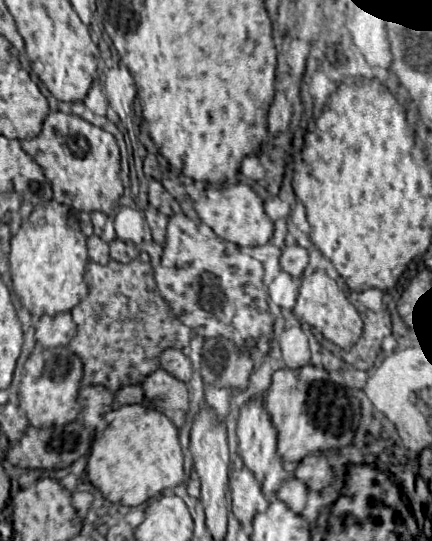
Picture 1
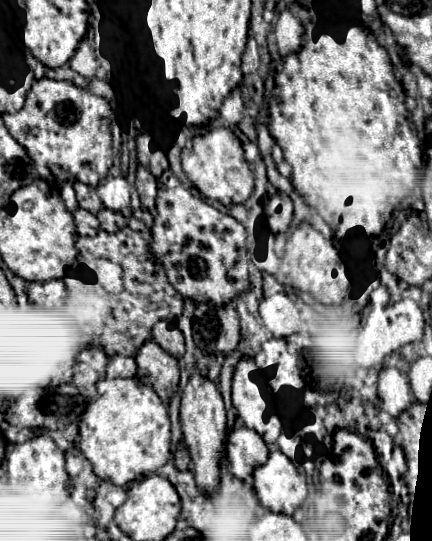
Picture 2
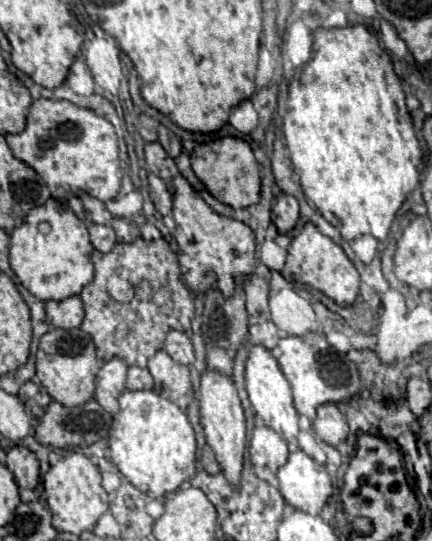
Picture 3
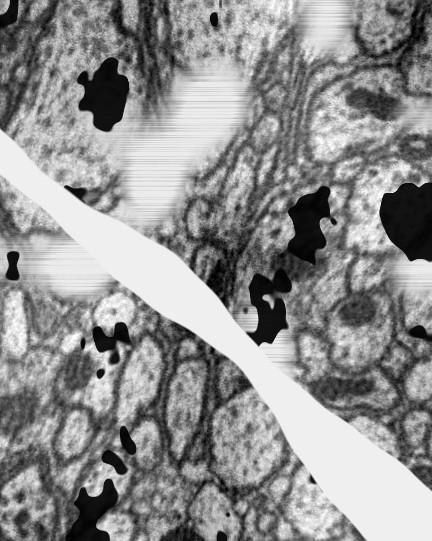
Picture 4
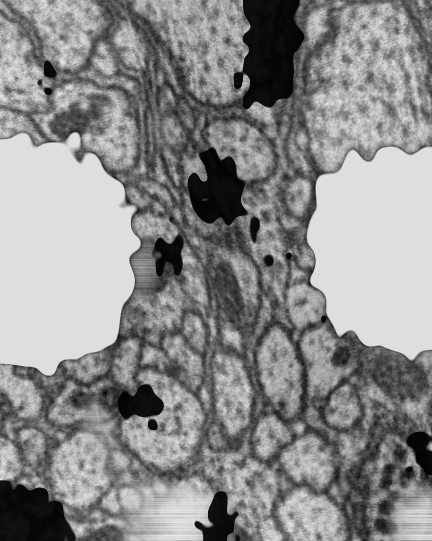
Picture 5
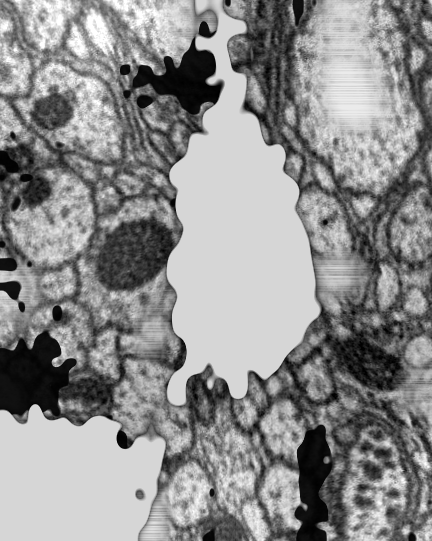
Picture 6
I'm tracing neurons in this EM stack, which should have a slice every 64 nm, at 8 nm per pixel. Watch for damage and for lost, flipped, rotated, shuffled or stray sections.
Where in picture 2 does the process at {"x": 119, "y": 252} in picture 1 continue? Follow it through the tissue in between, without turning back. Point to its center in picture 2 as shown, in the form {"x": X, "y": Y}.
{"x": 110, "y": 222}

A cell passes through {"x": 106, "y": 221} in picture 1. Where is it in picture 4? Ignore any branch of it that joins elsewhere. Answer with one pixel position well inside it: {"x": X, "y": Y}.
{"x": 344, "y": 169}

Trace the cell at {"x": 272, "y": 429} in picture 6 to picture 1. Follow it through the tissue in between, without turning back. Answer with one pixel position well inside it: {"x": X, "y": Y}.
{"x": 279, "y": 537}

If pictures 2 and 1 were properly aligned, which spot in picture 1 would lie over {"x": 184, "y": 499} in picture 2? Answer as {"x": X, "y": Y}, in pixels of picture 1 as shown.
{"x": 196, "y": 523}

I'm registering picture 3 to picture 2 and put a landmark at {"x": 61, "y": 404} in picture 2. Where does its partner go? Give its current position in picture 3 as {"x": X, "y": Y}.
{"x": 88, "y": 421}

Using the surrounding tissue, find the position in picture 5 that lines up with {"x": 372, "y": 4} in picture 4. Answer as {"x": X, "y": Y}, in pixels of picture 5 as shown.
{"x": 80, "y": 23}

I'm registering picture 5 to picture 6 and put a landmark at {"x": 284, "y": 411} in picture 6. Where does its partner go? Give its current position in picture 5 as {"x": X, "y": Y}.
{"x": 309, "y": 439}

